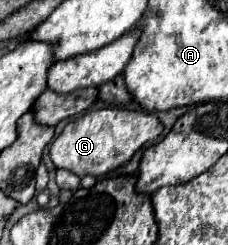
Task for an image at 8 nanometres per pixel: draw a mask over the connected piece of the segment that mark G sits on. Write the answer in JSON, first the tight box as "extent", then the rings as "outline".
{"extent":[50,108,164,176],"outline":[[[102,108],[102,110],[88,110],[80,118],[66,124],[62,134],[50,144],[50,158],[56,168],[70,170],[84,176],[102,176],[110,170],[116,170],[130,162],[130,158],[146,144],[156,142],[164,132],[160,120],[142,110],[128,110],[128,108]]]}

